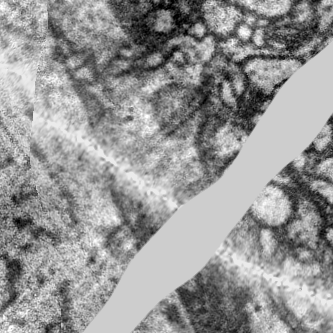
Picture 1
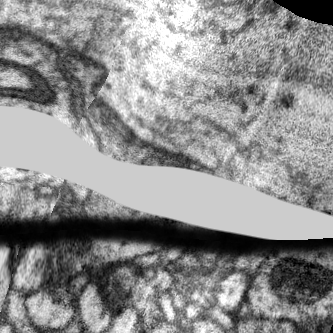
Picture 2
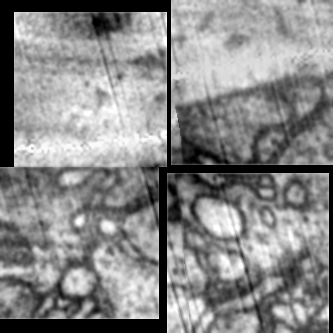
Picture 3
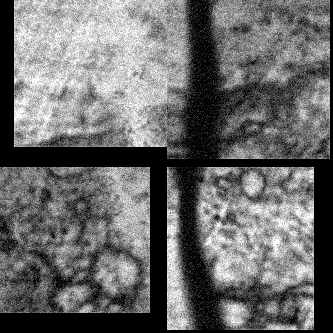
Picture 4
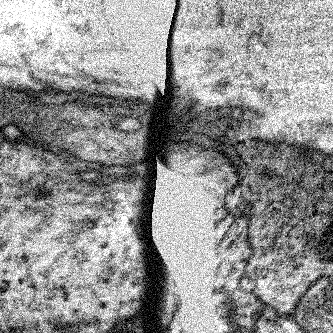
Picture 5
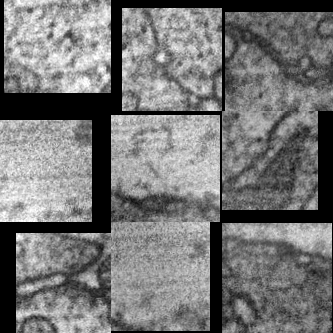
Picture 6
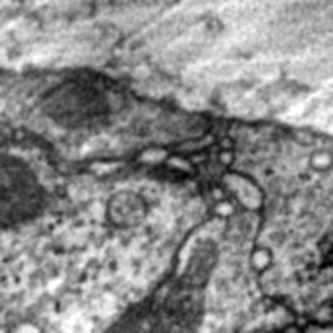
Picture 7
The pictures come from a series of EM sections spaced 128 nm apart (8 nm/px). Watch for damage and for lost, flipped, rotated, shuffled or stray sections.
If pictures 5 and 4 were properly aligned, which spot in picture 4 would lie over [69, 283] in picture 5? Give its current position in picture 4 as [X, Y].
[235, 271]

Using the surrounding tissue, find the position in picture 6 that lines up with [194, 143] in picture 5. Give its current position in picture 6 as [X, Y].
[97, 292]

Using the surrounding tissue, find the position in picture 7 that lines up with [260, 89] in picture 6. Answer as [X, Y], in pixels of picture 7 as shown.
[35, 189]

